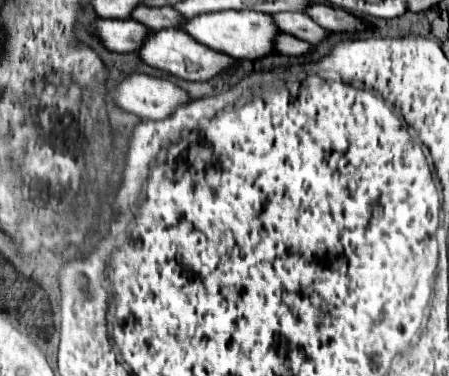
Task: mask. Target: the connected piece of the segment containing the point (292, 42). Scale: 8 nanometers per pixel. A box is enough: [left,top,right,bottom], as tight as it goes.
[275,33,315,57]

